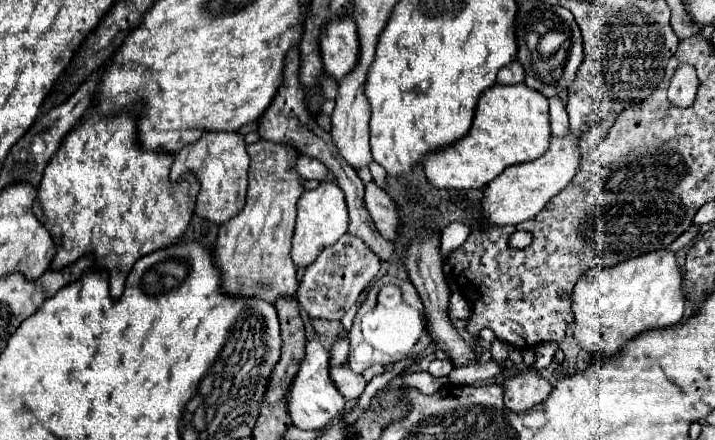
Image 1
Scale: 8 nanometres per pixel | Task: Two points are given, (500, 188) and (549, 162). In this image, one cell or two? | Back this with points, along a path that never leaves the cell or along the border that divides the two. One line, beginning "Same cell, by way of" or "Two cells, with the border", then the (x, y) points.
Same cell, by way of (531, 183)

